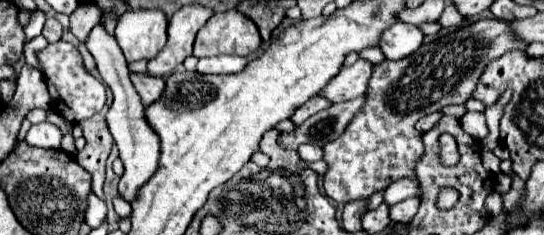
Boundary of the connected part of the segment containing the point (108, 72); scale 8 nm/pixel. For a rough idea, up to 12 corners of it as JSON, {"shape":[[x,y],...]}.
{"shape":[[114,35],[86,41],[114,103],[106,115],[130,203],[156,171],[160,137],[130,81]]}

